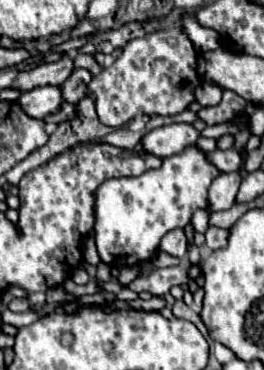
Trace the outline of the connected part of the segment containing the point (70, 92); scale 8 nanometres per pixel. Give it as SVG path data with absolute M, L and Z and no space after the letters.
M75 70L63 84L63 98L65 102L79 102L87 94L87 84L91 82L89 70Z

